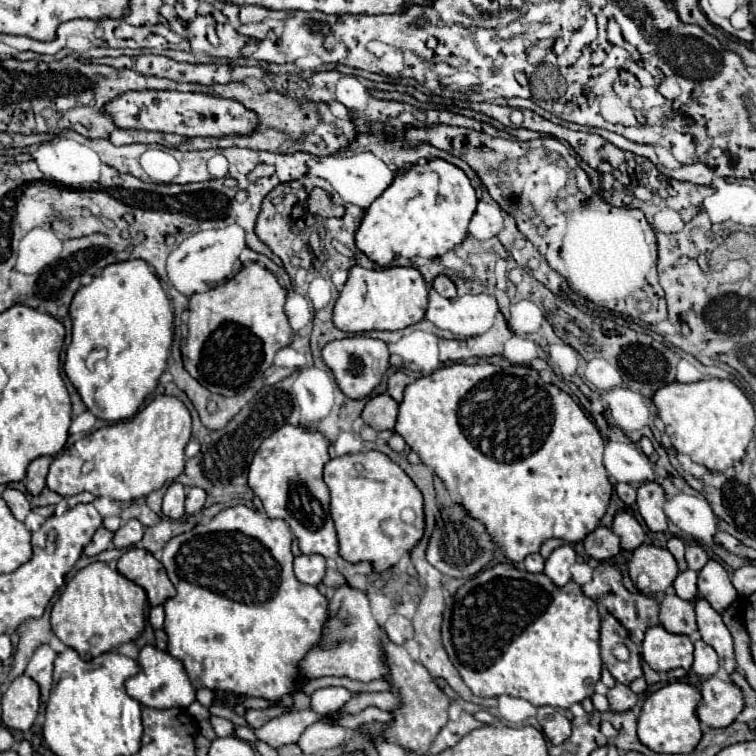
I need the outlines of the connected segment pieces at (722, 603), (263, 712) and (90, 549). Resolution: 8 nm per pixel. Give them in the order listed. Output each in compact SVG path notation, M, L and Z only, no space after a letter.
M707 561L707 565L699 571L697 587L699 595L703 595L719 613L723 613L737 599L737 591L731 585L729 573L717 561Z
M269 707L269 709L249 709L245 713L245 721L251 729L259 729L263 727L267 721L279 717L281 713L285 713L281 707Z
M99 527L91 539L91 543L85 547L85 555L93 557L105 549L111 549L113 547L113 533L105 527Z

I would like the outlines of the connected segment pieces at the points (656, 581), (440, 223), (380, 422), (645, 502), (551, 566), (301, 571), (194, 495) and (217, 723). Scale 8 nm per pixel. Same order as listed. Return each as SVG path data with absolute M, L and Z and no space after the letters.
M641 545L633 551L629 561L629 575L635 581L637 590L645 595L665 593L677 573L677 563L665 547Z
M431 159L423 169L399 171L393 183L365 211L355 233L355 245L377 265L385 267L395 257L441 257L459 245L467 235L467 225L475 213L477 197L467 175L443 161Z
M375 395L367 401L361 419L371 425L375 431L385 431L385 429L393 429L395 421L397 421L397 401L387 395Z
M647 481L637 489L639 513L651 531L667 531L667 515L663 511L665 503L665 489L655 481Z
M565 543L565 545L553 549L549 559L545 561L545 571L543 573L547 577L551 577L555 585L561 587L561 585L565 585L571 579L569 567L575 563L575 559L577 559L575 549L569 543Z
M297 555L295 577L307 585L319 585L325 575L325 559L321 555Z
M191 487L187 491L187 501L185 501L185 511L187 513L199 513L205 507L205 491L201 491L201 487Z
M211 716L209 721L217 737L227 737L229 735L234 735L234 724L229 720L217 716Z

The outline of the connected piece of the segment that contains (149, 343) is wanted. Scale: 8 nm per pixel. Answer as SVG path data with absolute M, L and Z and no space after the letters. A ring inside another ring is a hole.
M143 259L107 265L103 273L93 279L93 283L81 287L75 293L69 307L69 315L73 319L73 343L67 349L63 365L69 381L75 385L83 403L95 417L105 421L121 421L133 417L141 407L141 403L145 401L145 397L157 387L159 377L167 367L167 353L173 341L173 329L171 329L173 307L171 299L161 287L161 281ZM93 349L107 349L107 359L101 361L99 371L89 371L85 365L85 359Z

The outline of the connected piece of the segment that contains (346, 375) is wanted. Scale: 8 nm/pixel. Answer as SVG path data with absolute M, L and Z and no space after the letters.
M363 335L337 339L333 343L327 343L321 355L323 355L323 361L327 363L327 367L333 371L333 375L339 383L339 389L351 399L361 399L361 397L371 395L389 365L387 343L383 343L379 339L363 337Z

